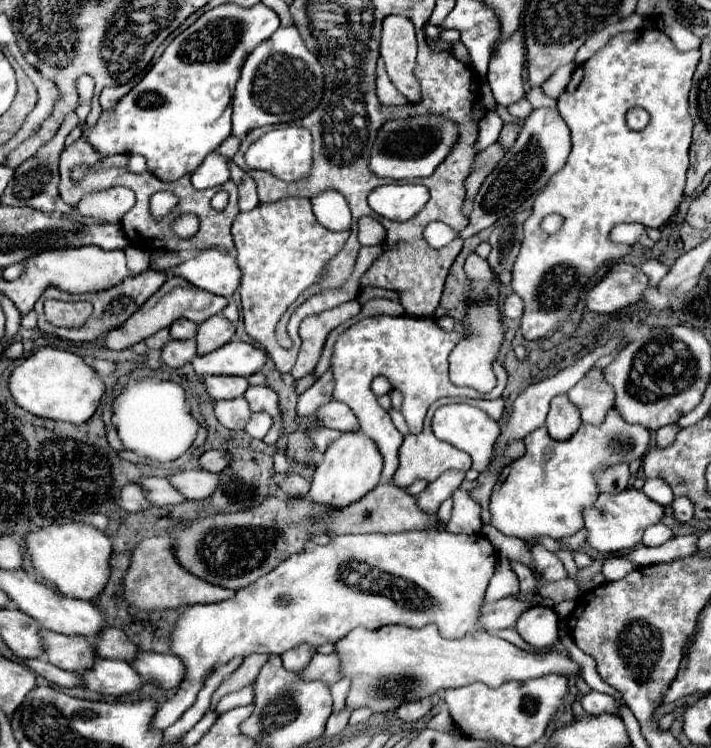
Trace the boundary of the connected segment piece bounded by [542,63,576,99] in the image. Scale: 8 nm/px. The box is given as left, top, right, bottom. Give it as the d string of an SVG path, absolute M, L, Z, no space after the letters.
M574 63L559 67L542 85L543 92L550 98L558 99L569 83L575 68Z

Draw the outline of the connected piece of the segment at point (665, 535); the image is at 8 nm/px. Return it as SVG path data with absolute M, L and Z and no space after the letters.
M656 523L656 525L650 525L646 531L644 531L644 539L642 543L646 547L658 547L658 545L664 545L666 541L670 541L674 537L672 529L666 527L664 523Z

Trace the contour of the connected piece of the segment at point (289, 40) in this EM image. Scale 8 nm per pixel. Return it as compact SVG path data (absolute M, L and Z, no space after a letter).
M280 27L274 35L262 41L246 59L242 67L242 75L234 89L232 99L232 135L244 137L248 131L264 125L290 123L308 115L320 101L324 89L322 67L312 55L298 29Z

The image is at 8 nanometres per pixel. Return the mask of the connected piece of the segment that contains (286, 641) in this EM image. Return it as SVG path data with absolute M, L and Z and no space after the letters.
M408 531L408 533L394 533L394 535L338 535L338 537L332 537L332 541L326 545L326 547L314 547L310 551L302 551L302 553L296 553L292 557L288 557L284 563L280 563L274 571L270 571L268 575L264 575L262 579L258 579L256 583L236 591L236 597L234 599L228 599L228 601L220 601L220 603L210 603L210 605L190 605L186 607L178 619L176 619L176 625L174 625L174 631L170 635L170 651L182 659L182 663L186 663L186 675L176 691L176 695L172 699L168 699L156 713L154 717L154 729L158 731L164 731L166 727L174 724L182 713L194 705L196 701L196 695L198 691L202 689L204 685L204 679L220 665L228 663L230 659L234 657L248 657L252 653L274 653L274 655L282 655L284 651L288 649L294 649L302 643L310 643L310 645L324 645L326 641L338 641L342 639L342 635L348 635L352 629L356 627L366 627L366 629L378 629L378 627L384 627L384 625L408 625L408 627L426 627L426 625L438 625L438 629L442 631L442 635L450 637L450 639L456 639L456 637L464 637L466 633L470 631L476 631L478 629L478 615L480 615L480 605L482 605L482 599L484 599L484 591L488 587L488 581L494 573L494 565L496 565L496 549L492 547L492 543L484 537L484 535L454 535L454 533L446 533L446 531Z

